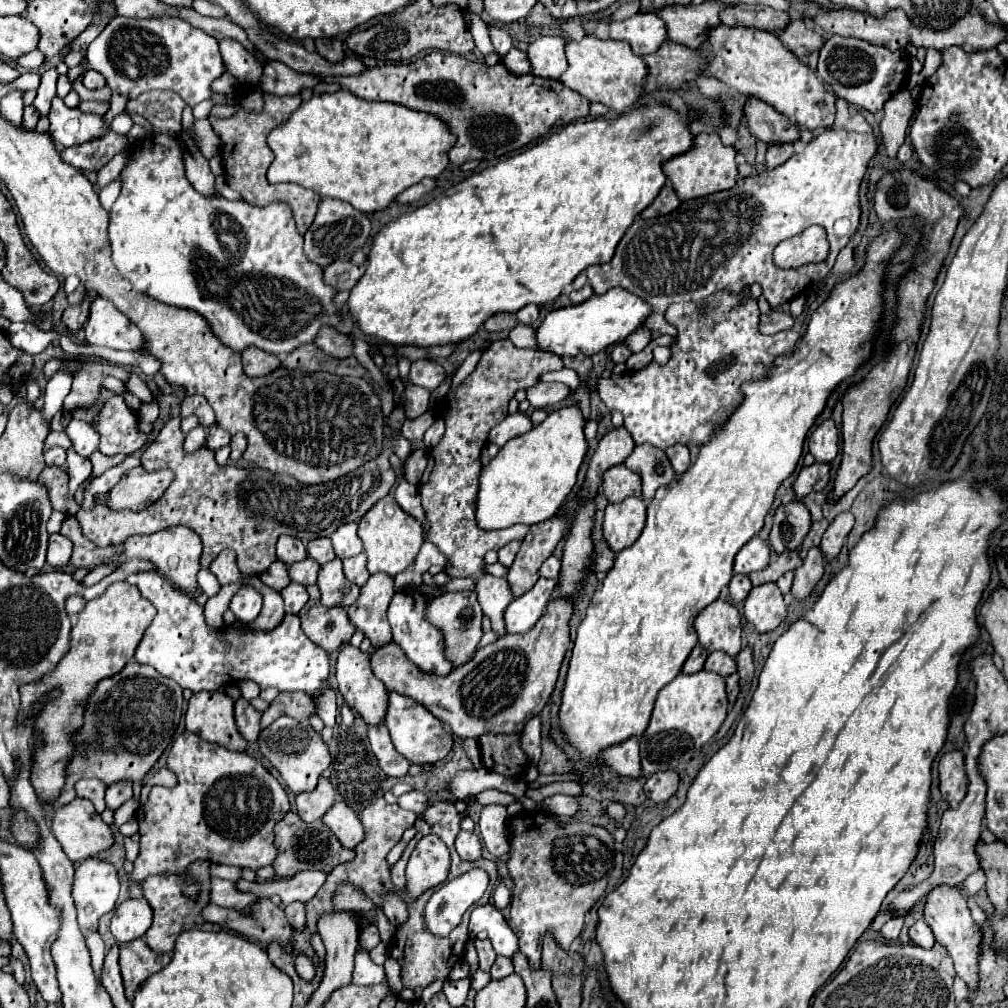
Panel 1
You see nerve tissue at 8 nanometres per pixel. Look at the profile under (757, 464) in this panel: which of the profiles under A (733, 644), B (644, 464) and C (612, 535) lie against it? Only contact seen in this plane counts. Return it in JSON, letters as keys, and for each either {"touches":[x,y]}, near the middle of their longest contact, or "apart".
{"A":{"touches":[696,617]},"B":{"touches":[662,486]},"C":{"touches":[640,533]}}

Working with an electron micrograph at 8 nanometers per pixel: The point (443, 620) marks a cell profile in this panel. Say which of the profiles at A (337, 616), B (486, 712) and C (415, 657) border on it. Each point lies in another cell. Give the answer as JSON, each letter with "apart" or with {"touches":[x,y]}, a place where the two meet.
{"A":"apart","B":{"touches":[466,661]},"C":{"touches":[440,632]}}

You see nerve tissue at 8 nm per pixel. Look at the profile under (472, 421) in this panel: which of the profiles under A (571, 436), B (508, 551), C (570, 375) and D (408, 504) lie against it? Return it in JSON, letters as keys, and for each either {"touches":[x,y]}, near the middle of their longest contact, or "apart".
{"A":{"touches":[476,511]},"B":{"touches":[508,542]},"C":{"touches":[548,372]},"D":{"touches":[422,508]}}

